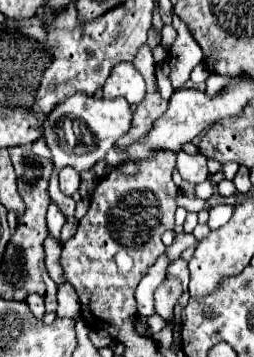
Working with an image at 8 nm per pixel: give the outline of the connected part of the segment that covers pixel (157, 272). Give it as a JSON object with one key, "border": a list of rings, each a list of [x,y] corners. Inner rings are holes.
{"border":[[[161,256],[157,260],[157,264],[149,270],[149,274],[139,282],[139,286],[137,286],[137,308],[139,308],[139,316],[149,318],[149,316],[155,314],[153,292],[163,282],[167,266],[169,266],[169,260],[165,256]]]}

